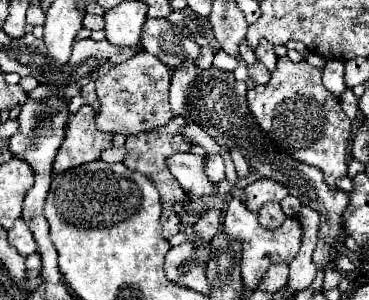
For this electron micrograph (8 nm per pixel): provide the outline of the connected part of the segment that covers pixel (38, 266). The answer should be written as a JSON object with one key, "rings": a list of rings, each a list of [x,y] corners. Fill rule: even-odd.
{"rings":[[[38,253],[26,257],[26,269],[28,269],[28,277],[30,277],[30,279],[40,275],[40,271],[42,271],[42,259],[40,259]]]}

